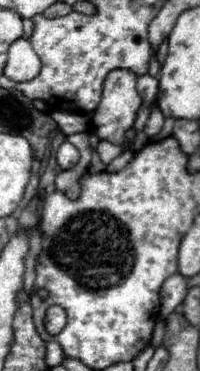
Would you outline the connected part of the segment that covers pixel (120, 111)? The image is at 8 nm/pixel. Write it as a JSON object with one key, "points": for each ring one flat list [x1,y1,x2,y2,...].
{"points":[[128,70,108,74,102,90,102,100,94,112,94,134,120,148,128,148,126,134,132,130,142,100,136,92,136,76]]}

